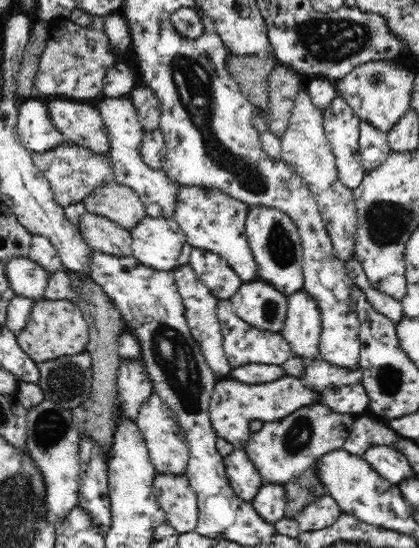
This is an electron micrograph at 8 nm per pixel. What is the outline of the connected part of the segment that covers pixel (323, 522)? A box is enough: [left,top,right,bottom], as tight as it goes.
[297,494,343,532]

